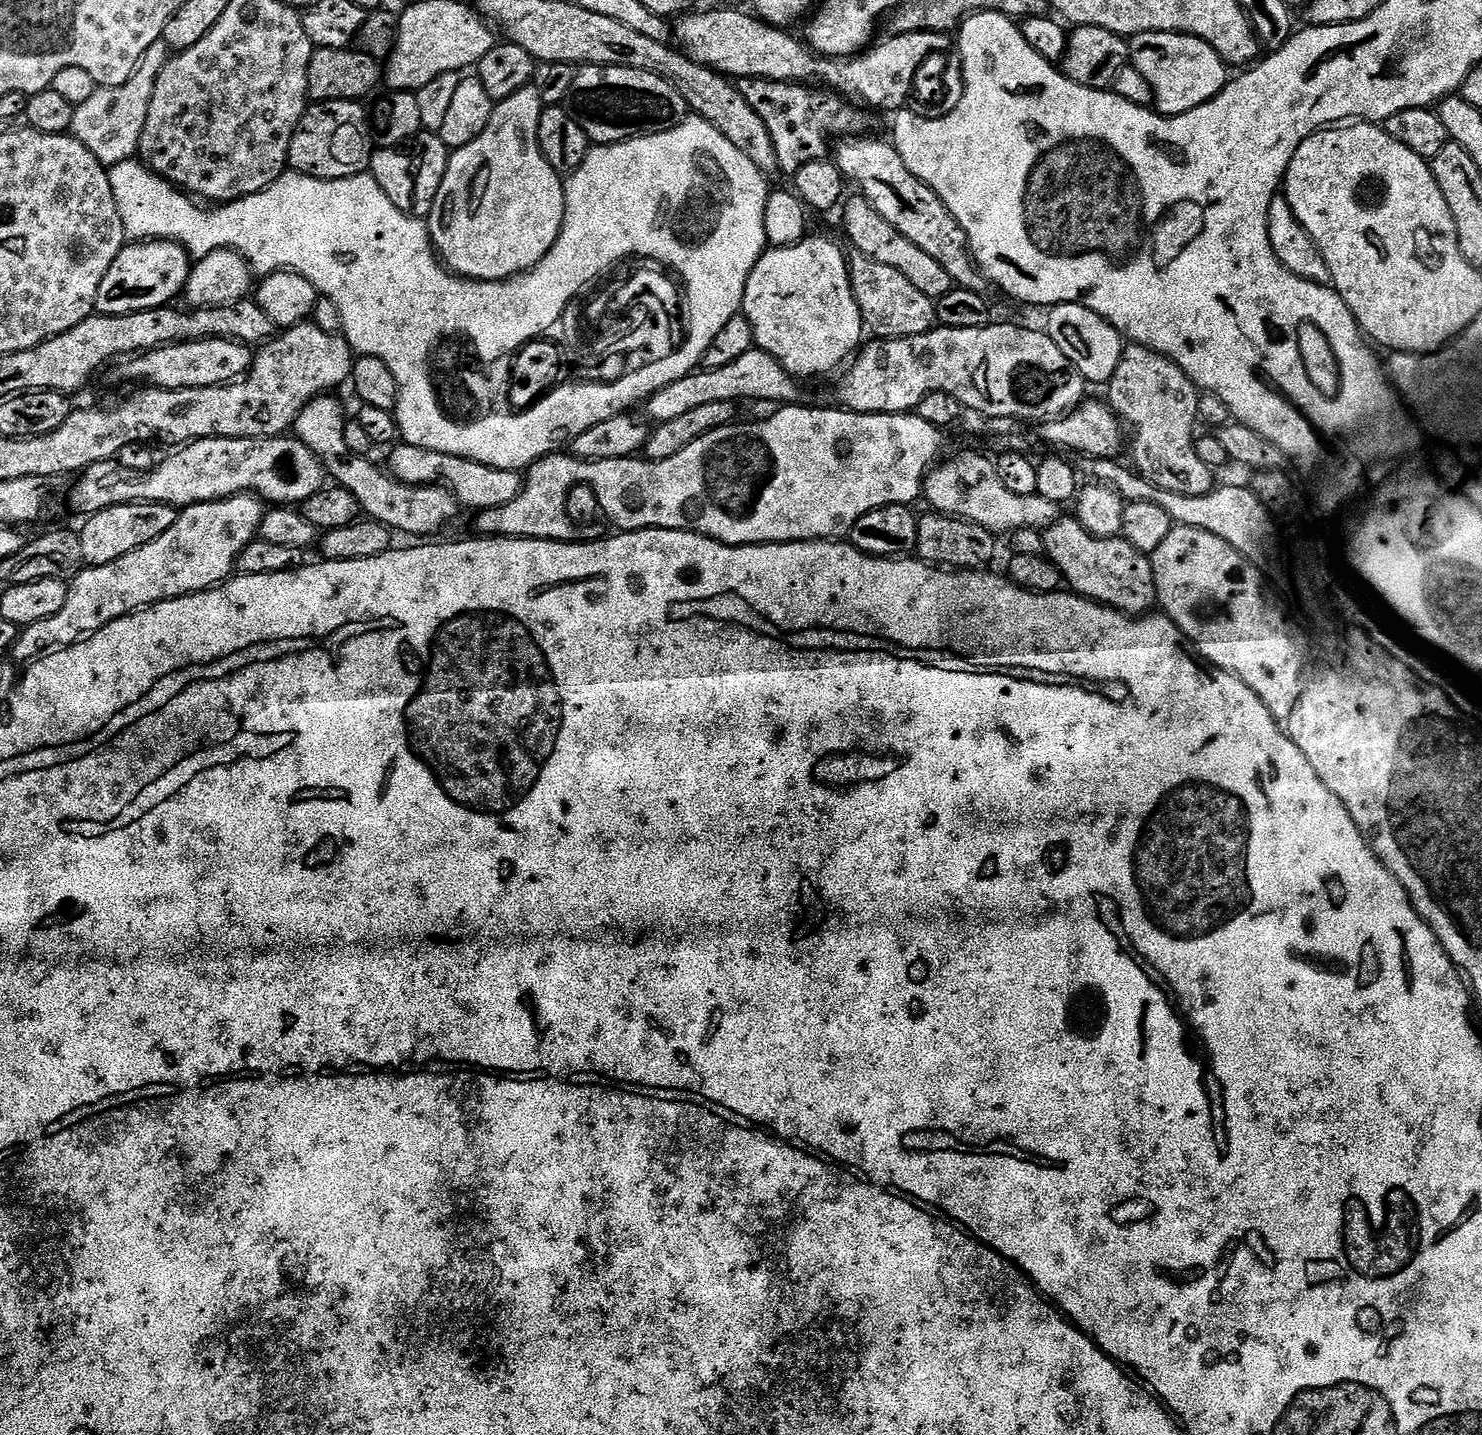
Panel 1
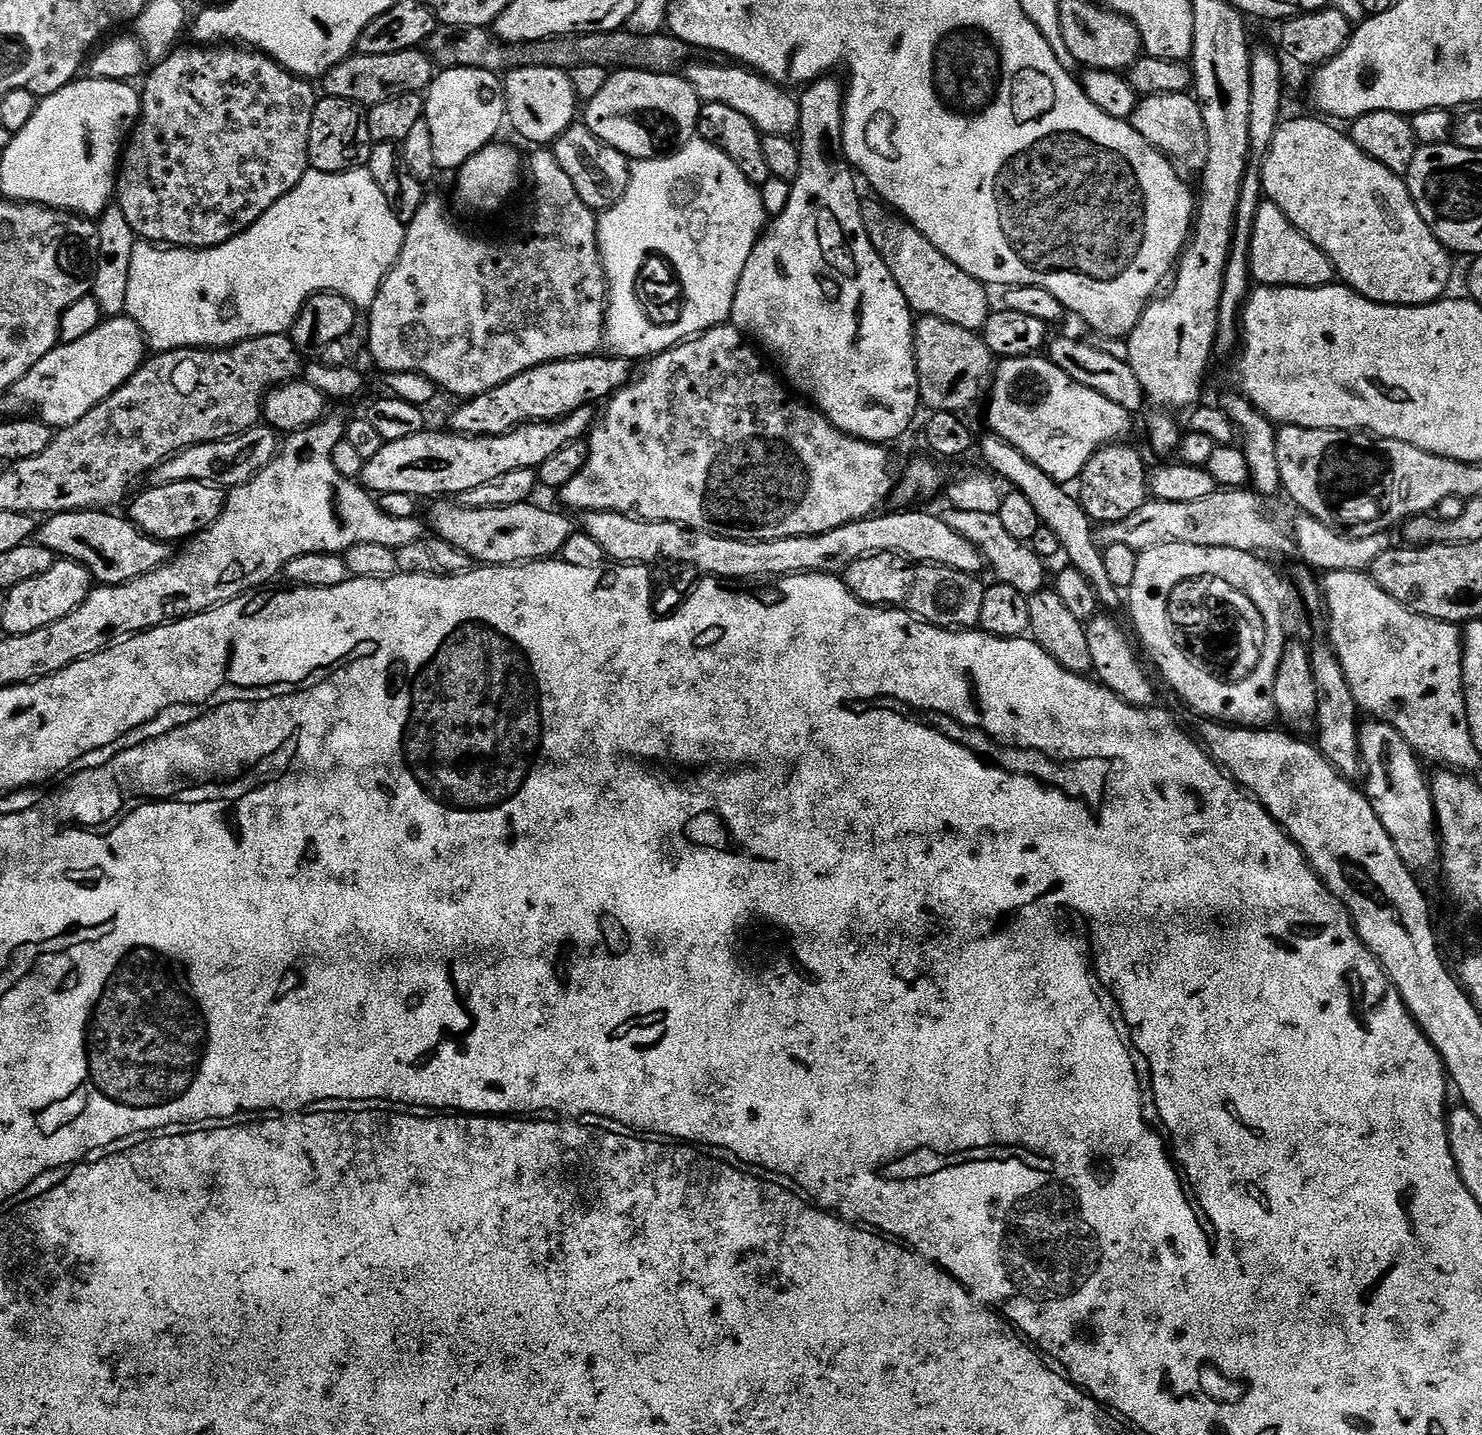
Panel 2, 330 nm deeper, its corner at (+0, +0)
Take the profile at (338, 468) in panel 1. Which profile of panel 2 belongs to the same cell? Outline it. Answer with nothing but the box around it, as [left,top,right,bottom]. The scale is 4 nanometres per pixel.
[426,498,574,566]

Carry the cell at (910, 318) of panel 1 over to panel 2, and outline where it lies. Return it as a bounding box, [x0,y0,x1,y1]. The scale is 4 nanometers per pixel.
[914,316,994,414]

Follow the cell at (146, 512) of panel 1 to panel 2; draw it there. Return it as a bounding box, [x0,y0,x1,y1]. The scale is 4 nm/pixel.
[127,482,225,542]

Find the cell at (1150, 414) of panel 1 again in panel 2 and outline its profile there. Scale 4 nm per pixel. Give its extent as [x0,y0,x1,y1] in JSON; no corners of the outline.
[1078,442,1150,526]

